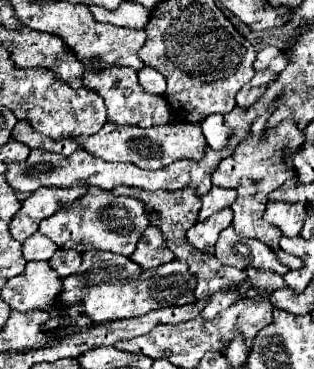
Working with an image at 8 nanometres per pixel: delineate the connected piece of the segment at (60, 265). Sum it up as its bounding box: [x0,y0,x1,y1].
[50,250,82,278]

